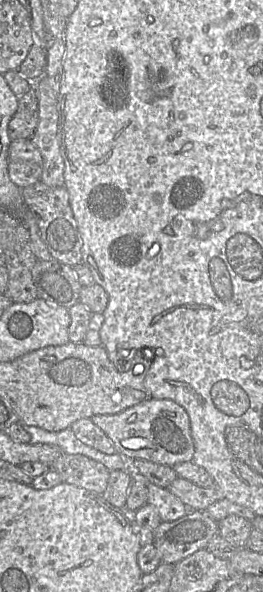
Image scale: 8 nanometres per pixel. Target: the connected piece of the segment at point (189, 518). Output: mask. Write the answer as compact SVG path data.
M188 510L183 517L174 521L162 521L154 532L154 545L162 563L176 564L185 557L204 549L208 542L218 534L218 521L206 511Z

